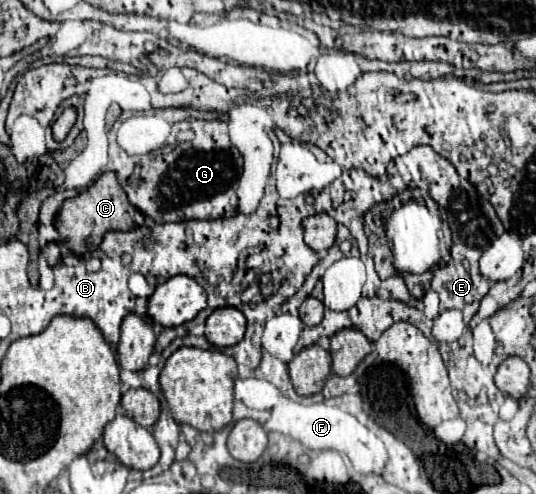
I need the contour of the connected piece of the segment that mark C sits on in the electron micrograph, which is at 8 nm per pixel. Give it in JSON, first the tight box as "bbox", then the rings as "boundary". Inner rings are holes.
{"bbox":[54,172,136,256],"boundary":[[[104,172],[92,186],[88,186],[78,196],[64,202],[54,224],[56,224],[58,232],[62,230],[60,232],[62,244],[66,244],[68,250],[74,252],[76,256],[84,256],[98,248],[98,244],[102,242],[102,236],[106,232],[110,232],[110,230],[128,232],[130,228],[134,228],[134,214],[136,214],[136,208],[130,206],[126,192],[122,190],[122,186],[116,180],[116,174]]]}

